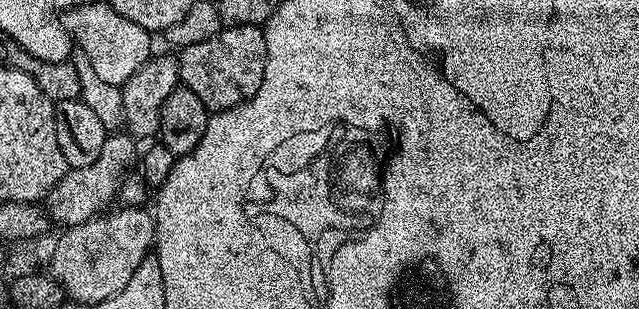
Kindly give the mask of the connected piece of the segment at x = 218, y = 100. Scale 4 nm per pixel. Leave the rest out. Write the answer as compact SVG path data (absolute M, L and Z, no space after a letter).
M261 26L229 27L218 31L208 41L200 41L196 45L188 45L177 52L178 78L181 86L192 89L200 101L211 112L226 111L229 107L238 107L245 103L260 89L264 81L264 65L266 64L266 32Z

